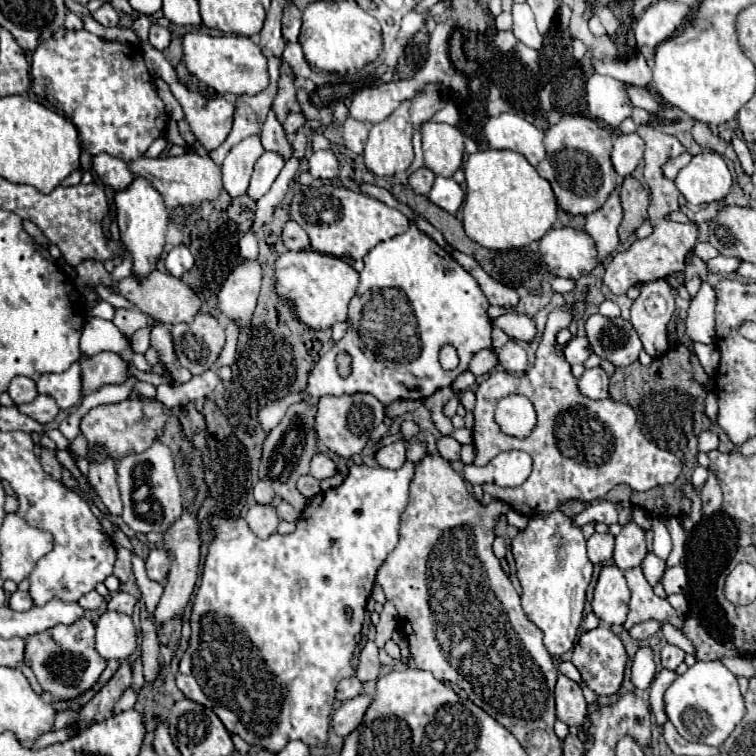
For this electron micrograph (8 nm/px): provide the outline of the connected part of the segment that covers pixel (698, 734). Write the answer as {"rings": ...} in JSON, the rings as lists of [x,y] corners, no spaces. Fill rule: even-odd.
{"rings":[[[697,661],[667,689],[665,713],[677,727],[679,735],[687,741],[721,747],[721,743],[729,737],[729,733],[745,715],[737,677],[727,667],[723,667],[721,661]]]}

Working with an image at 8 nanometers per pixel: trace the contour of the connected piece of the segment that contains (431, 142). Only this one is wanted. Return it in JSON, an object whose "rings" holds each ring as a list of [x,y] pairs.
{"rings":[[[427,121],[421,125],[421,137],[425,167],[435,175],[451,177],[463,163],[463,133],[456,126]]]}

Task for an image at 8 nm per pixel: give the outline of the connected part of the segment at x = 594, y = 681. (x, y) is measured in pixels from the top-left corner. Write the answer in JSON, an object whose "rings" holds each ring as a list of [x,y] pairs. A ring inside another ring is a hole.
{"rings":[[[597,627],[593,631],[587,631],[579,637],[579,643],[573,649],[573,665],[579,669],[583,681],[587,687],[591,687],[597,695],[615,695],[621,689],[625,665],[627,665],[627,651],[621,643],[621,639],[607,627]]]}

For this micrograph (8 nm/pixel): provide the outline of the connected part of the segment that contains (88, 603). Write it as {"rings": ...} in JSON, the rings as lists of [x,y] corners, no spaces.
{"rings":[[[87,593],[87,595],[83,595],[81,599],[79,599],[79,605],[85,609],[85,611],[95,611],[95,609],[99,609],[101,605],[103,605],[103,597],[99,595],[99,593]]]}

